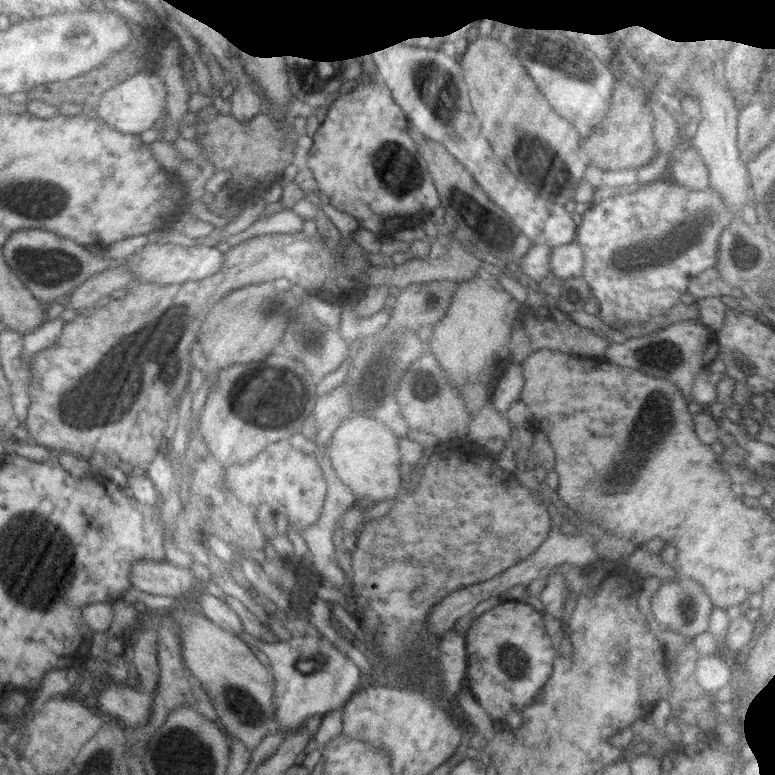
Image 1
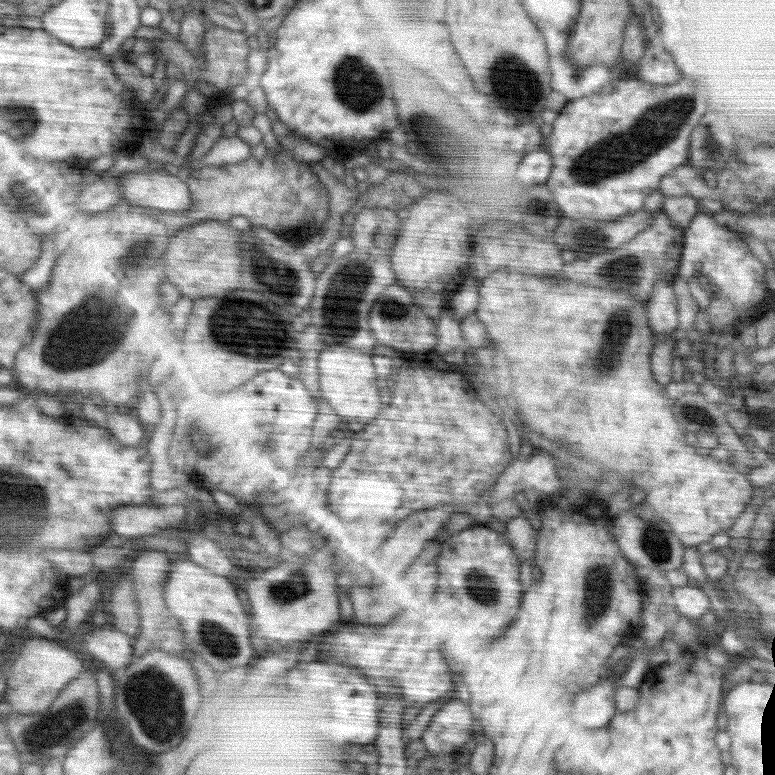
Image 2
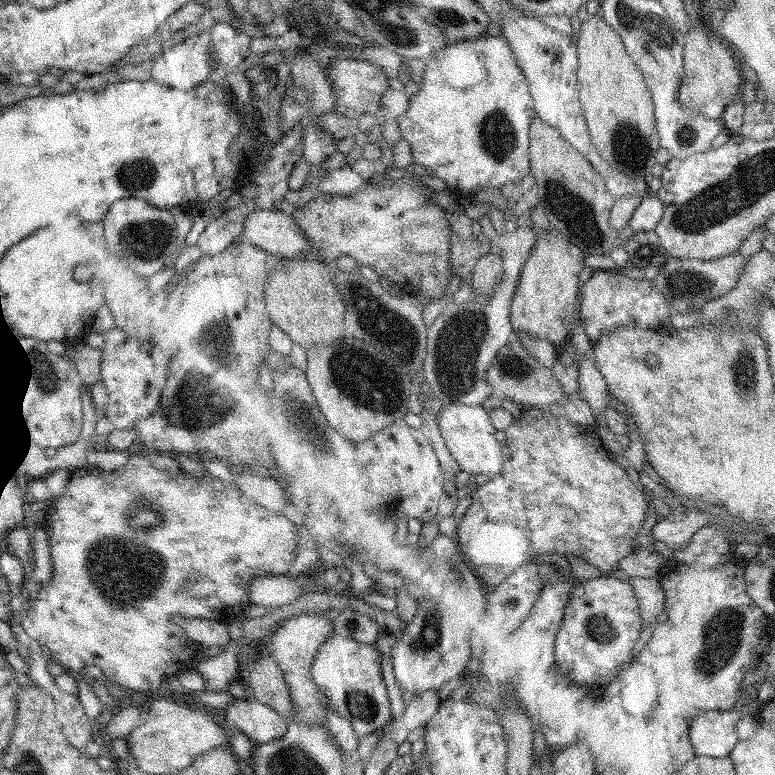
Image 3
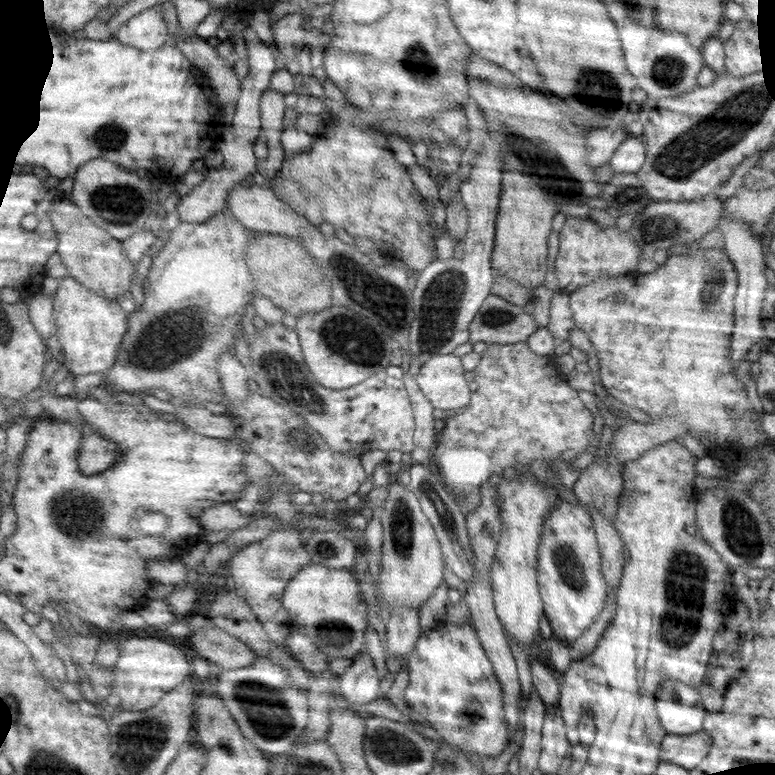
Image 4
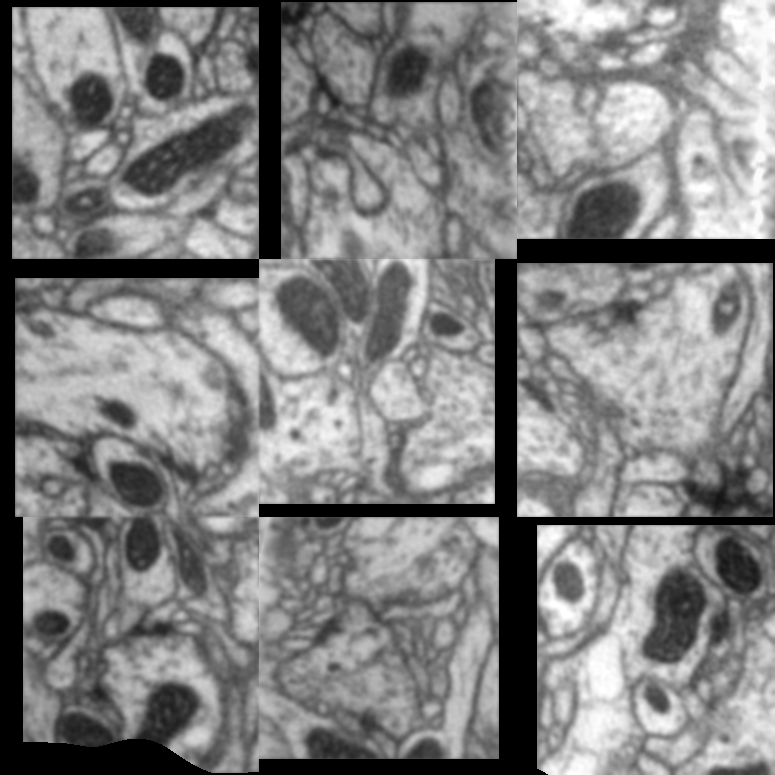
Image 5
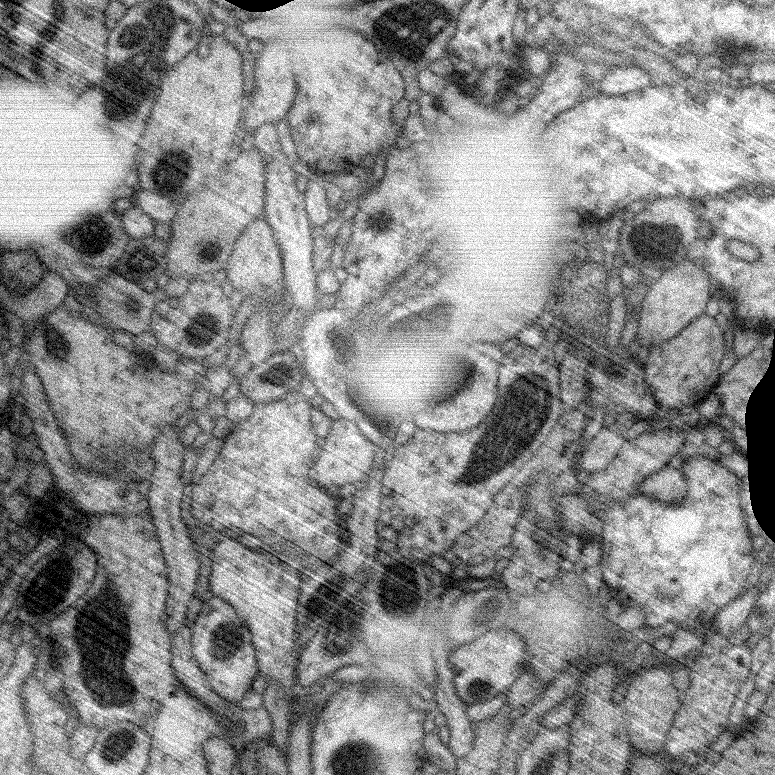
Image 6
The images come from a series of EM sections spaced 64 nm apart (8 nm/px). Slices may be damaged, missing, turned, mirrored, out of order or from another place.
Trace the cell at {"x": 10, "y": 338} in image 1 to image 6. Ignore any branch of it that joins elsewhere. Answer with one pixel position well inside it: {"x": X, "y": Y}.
{"x": 682, "y": 372}

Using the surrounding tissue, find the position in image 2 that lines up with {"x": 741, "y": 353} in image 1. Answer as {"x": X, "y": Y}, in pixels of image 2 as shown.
{"x": 705, "y": 267}

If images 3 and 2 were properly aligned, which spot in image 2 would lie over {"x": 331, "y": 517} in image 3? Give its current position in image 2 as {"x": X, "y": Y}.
{"x": 183, "y": 451}

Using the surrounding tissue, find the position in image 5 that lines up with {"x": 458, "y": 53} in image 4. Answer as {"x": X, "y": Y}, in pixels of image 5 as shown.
{"x": 463, "y": 545}

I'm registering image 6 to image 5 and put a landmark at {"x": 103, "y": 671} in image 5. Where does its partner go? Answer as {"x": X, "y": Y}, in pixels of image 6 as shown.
{"x": 422, "y": 736}

